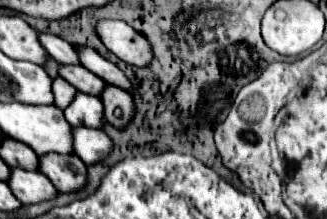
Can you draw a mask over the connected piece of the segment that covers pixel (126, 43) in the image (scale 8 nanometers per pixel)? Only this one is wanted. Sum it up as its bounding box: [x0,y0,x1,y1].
[97,20,153,68]

